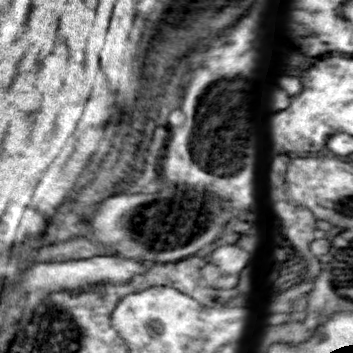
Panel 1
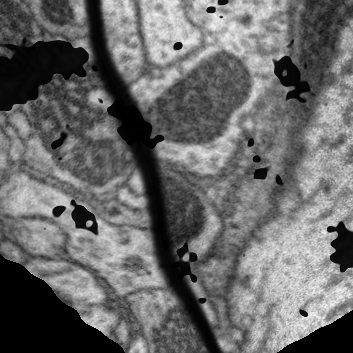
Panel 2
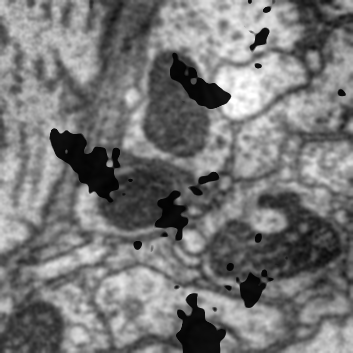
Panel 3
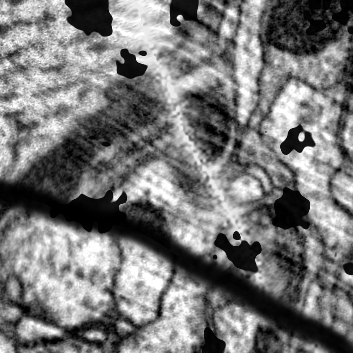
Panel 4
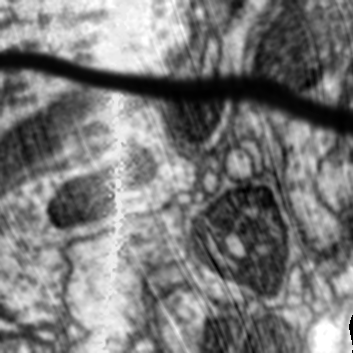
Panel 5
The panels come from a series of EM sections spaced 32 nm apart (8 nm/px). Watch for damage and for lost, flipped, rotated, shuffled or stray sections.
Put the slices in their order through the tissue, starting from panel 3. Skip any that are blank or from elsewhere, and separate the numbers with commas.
3, 1, 2, 5, 4

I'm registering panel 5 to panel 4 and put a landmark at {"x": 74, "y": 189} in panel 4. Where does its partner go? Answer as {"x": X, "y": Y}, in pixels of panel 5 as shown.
{"x": 58, "y": 148}

